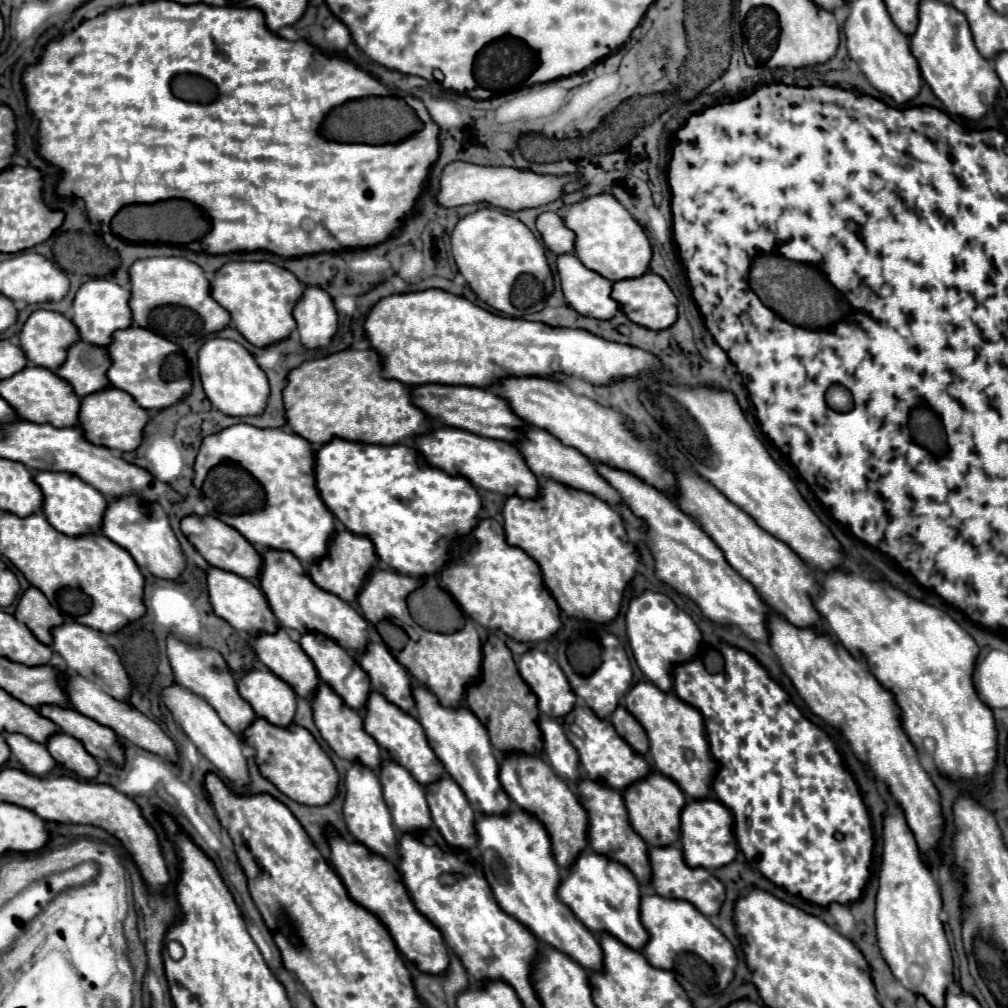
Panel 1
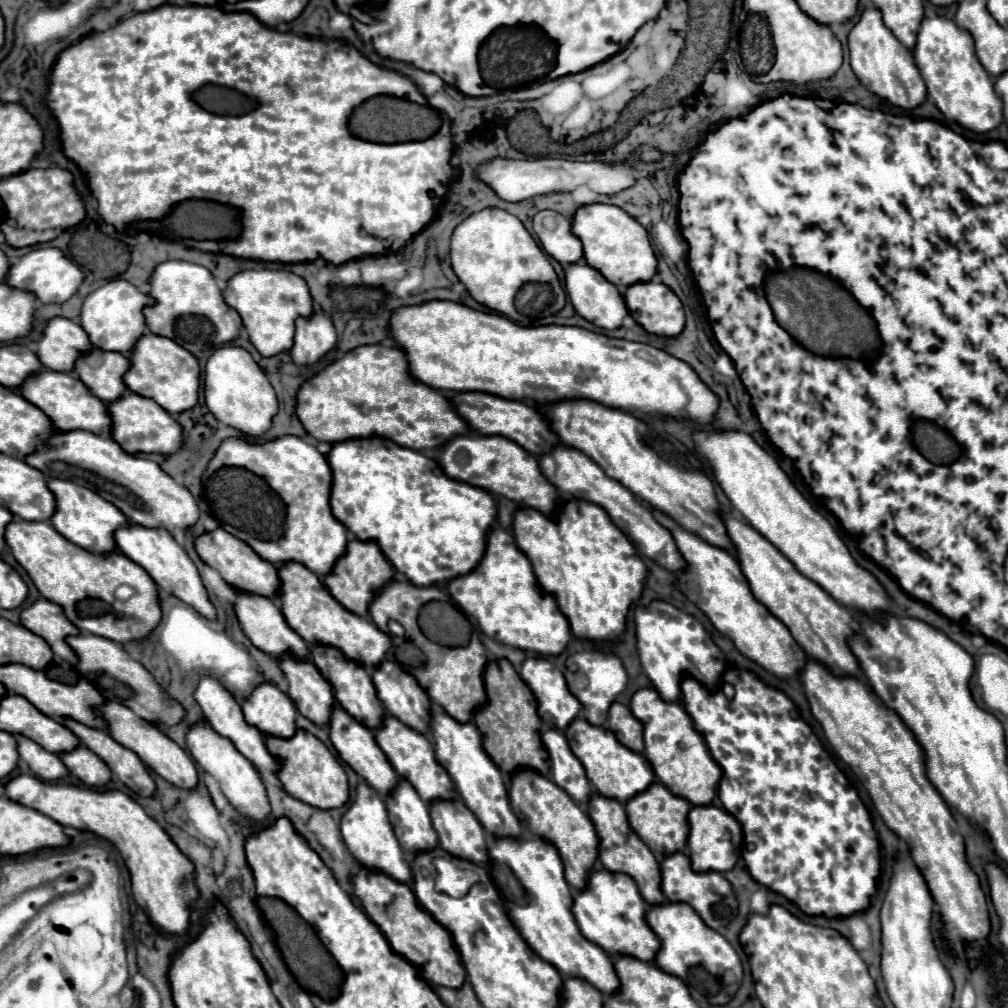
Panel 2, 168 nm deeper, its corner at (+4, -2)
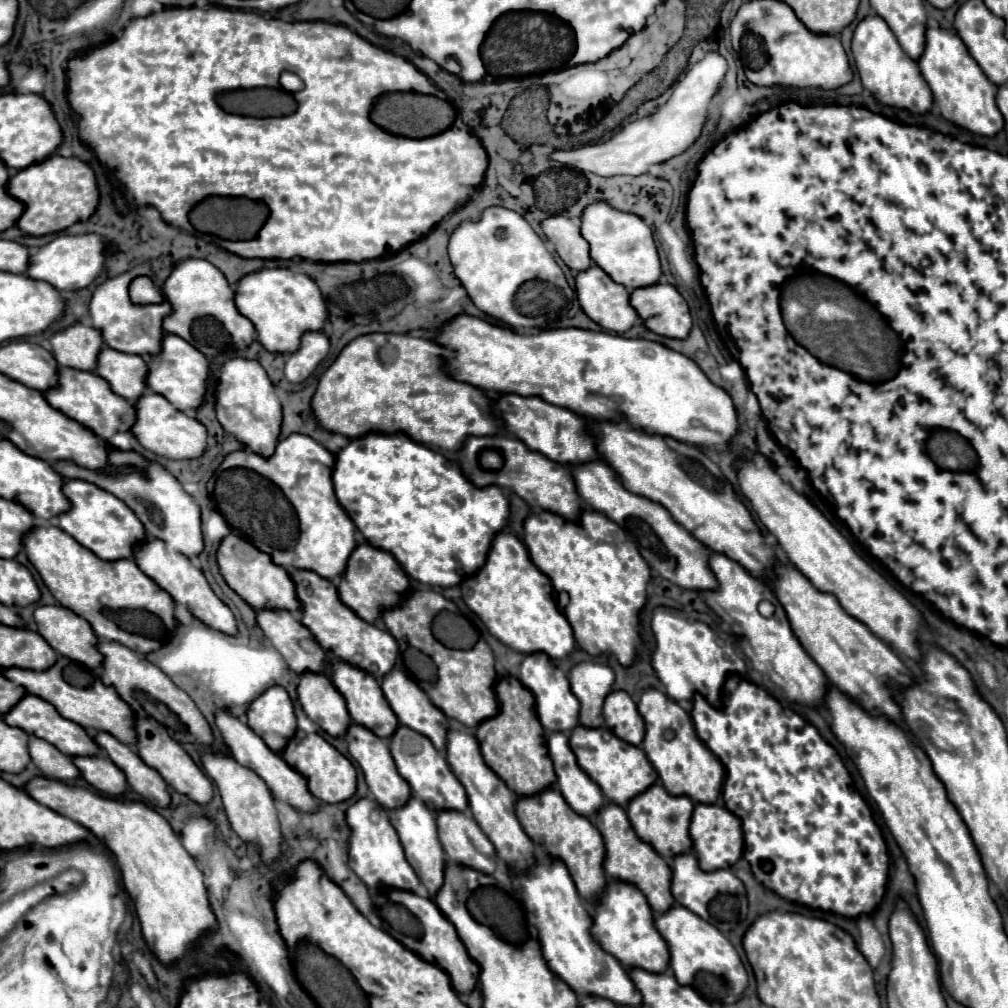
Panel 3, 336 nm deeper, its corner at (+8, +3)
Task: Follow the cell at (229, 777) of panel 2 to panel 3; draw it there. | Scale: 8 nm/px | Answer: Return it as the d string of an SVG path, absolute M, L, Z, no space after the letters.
M202 752L200 760L202 760L202 766L204 766L206 774L216 782L216 786L220 790L222 804L224 804L224 810L228 814L228 820L230 820L234 832L244 842L256 844L260 848L262 860L266 864L276 860L278 854L280 854L282 834L280 834L280 824L278 824L278 818L276 818L274 798L270 794L270 788L264 784L264 780L260 780L260 776L256 776L256 772L252 772L250 768L244 768L242 764L236 764L236 760L232 756L226 756L226 754Z

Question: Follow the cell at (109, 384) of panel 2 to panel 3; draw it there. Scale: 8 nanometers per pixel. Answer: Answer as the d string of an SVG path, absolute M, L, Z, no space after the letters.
M104 346L98 354L98 364L94 372L110 384L110 390L114 394L126 398L132 404L146 390L146 370L148 368L142 356L124 354Z

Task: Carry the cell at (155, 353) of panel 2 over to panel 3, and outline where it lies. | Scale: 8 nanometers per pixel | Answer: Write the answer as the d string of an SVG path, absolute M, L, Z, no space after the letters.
M164 334L162 350L148 360L146 386L156 394L162 394L176 410L196 410L204 398L208 372L208 360L202 352L192 348L186 340L180 340L180 336Z

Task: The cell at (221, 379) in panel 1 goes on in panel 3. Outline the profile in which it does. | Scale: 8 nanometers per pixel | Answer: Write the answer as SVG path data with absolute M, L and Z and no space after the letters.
M236 356L220 366L216 384L216 416L222 428L234 434L252 452L260 456L272 456L280 434L282 408L268 374L256 360Z

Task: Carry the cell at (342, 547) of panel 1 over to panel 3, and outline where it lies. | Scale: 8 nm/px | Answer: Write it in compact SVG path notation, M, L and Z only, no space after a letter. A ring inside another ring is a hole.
M358 544L348 558L346 570L338 584L338 596L348 608L352 608L362 620L376 622L384 608L392 608L400 602L402 596L382 596L382 594L404 594L410 588L410 580L402 566L390 552L374 548L370 544ZM372 586L372 588L370 588Z

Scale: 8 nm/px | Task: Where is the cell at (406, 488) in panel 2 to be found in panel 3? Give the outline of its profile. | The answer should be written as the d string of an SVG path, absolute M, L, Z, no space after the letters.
M372 432L350 440L350 444L336 454L332 480L338 504L352 518L362 536L372 546L390 552L412 580L426 586L456 586L478 572L486 560L492 538L500 532L510 514L508 498L498 486L474 488L456 464L404 434Z

